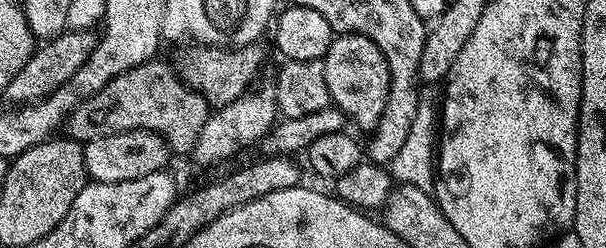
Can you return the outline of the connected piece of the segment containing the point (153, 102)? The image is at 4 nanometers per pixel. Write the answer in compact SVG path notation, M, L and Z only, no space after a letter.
M150 61L143 65L135 65L131 69L119 73L119 77L107 81L107 85L103 85L103 89L99 89L99 93L87 97L69 114L63 124L64 134L84 145L99 137L111 137L115 133L124 131L154 131L155 134L164 137L170 152L192 152L193 146L199 141L199 133L203 129L203 125L209 120L210 103L200 92L190 87L176 70L173 69L173 72L167 64L157 62Z

